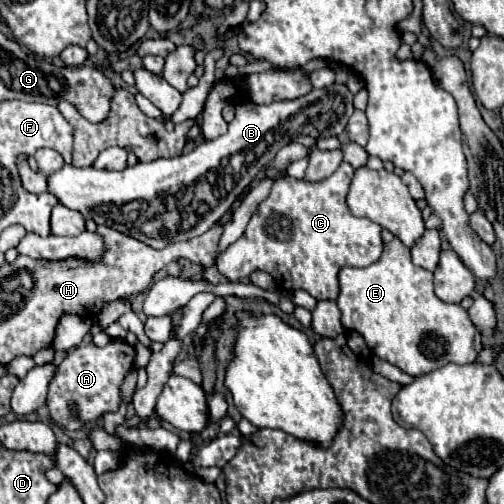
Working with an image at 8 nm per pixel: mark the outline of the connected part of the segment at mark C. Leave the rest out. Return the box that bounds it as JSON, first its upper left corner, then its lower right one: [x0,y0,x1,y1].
[217,162,383,300]

